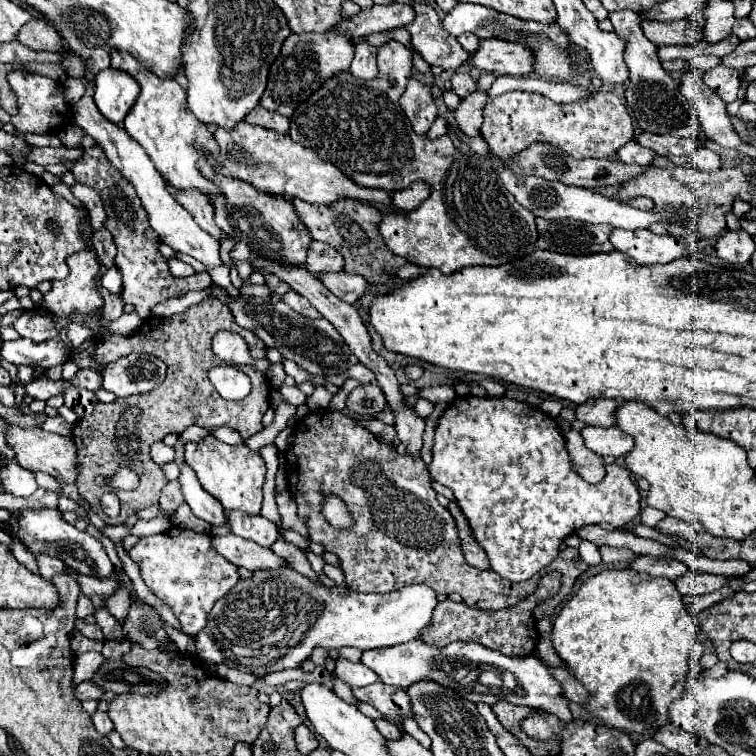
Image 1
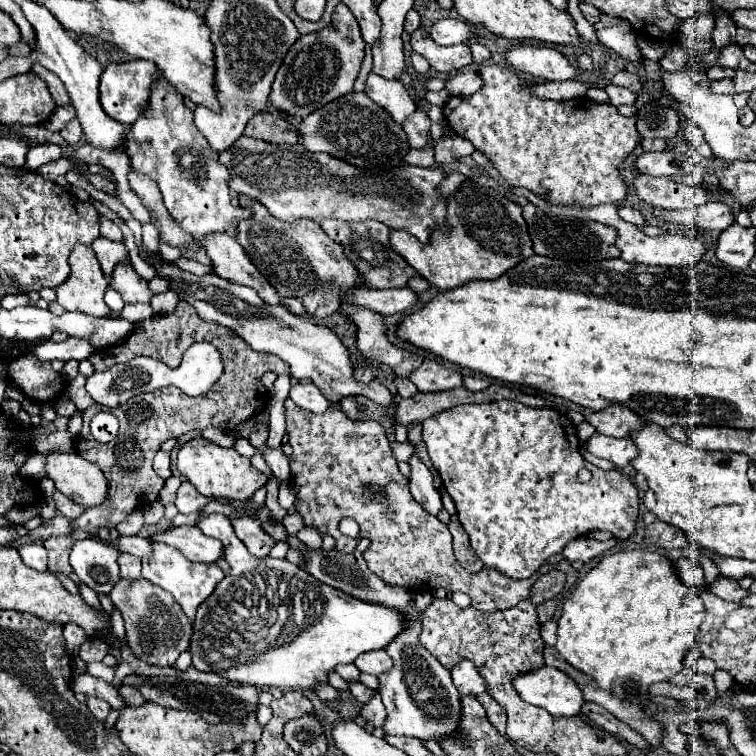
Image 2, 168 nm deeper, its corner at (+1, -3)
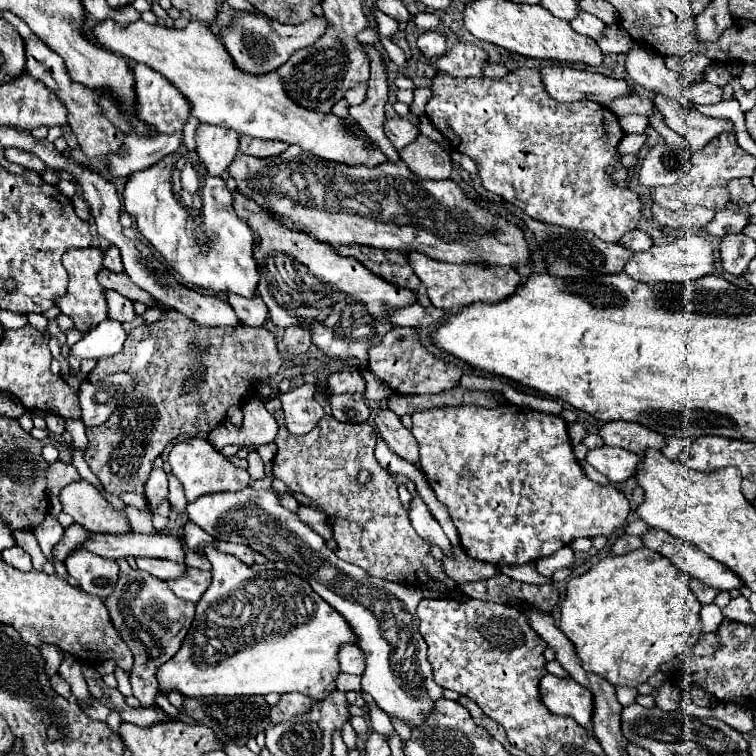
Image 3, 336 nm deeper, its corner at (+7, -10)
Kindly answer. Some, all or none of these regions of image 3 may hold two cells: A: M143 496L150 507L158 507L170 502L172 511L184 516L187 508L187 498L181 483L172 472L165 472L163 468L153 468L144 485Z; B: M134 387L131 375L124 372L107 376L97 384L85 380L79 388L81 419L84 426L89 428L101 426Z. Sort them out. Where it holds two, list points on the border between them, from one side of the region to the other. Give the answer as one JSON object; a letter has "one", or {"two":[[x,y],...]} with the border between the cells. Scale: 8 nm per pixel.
{"A":{"two":[[166,472],[168,487],[169,501]]},"B":"one"}

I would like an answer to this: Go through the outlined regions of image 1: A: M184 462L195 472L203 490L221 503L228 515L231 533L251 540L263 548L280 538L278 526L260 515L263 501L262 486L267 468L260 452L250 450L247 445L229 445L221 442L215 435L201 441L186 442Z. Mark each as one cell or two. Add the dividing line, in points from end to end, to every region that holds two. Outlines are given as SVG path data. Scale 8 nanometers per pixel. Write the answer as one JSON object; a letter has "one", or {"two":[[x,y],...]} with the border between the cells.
{"A":{"two":[[227,514],[231,510],[239,510],[247,514],[259,515]]}}

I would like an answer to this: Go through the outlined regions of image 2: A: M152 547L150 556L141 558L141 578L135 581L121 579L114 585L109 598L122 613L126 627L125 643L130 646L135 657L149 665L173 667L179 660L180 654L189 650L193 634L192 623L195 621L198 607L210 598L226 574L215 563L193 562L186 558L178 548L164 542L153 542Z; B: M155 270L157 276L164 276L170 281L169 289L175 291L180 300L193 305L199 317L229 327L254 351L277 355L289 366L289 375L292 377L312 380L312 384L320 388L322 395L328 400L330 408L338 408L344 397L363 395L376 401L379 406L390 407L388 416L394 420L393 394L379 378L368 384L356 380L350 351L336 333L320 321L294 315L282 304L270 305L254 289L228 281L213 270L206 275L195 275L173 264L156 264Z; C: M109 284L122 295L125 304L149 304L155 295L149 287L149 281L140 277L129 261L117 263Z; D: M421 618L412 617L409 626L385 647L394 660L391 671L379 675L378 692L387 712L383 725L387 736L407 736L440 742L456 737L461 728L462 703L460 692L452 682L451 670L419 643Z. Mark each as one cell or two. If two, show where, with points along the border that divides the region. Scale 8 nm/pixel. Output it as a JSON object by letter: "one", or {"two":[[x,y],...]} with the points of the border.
{"A":{"two":[[141,578],[146,578],[153,584],[167,590],[173,596],[185,616],[192,622]]},"B":"one","C":"one","D":"one"}

